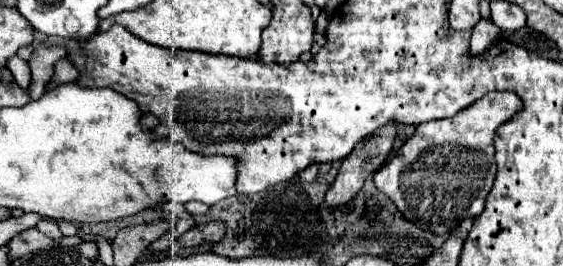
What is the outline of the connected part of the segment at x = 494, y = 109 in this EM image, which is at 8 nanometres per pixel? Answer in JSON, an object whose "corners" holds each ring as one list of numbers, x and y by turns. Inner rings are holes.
{"corners":[[493,91,481,97,471,107,459,111,451,119,429,121,425,125,419,125,415,135,405,141,405,145,395,153,395,157,375,171,373,175,375,187,381,193,385,193,395,203,399,213,407,221,415,223,419,229,429,231,433,235,449,233,461,223,461,219,481,215,485,207,485,197,489,195,495,181,495,173,497,173,495,147,493,147,495,131,501,123,509,121,517,111,521,111,521,99,515,93]]}

